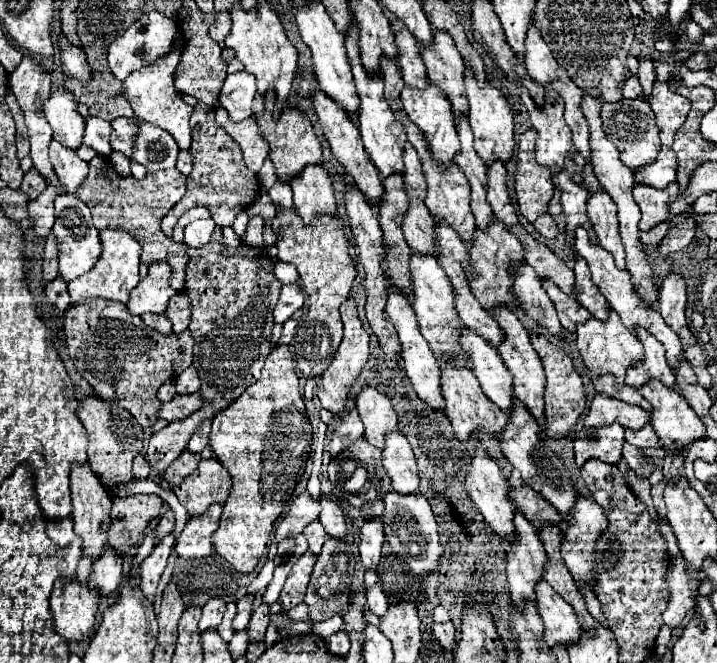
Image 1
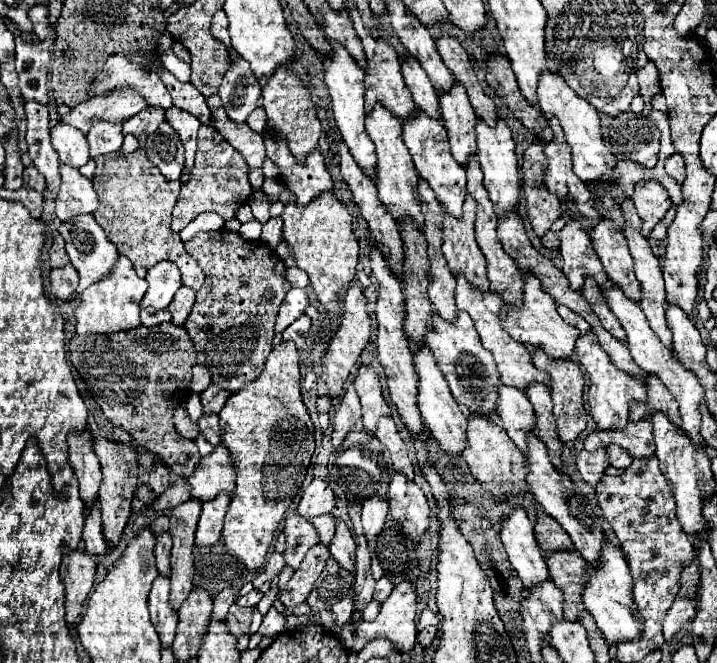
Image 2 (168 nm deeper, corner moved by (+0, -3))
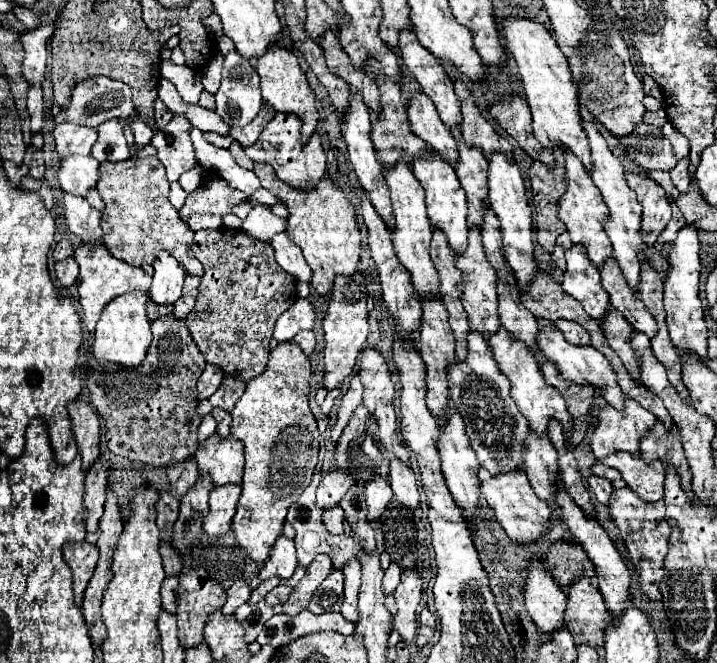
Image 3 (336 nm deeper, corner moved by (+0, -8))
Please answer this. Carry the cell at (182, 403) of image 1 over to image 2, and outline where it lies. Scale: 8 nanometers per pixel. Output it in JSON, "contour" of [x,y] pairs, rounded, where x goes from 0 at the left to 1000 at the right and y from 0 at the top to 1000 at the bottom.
{"contour":[[[293,581],[287,590],[279,593],[279,605],[282,605],[282,623],[293,626],[293,623],[307,623],[307,617],[312,614],[315,602],[321,593],[315,593],[312,587]]]}

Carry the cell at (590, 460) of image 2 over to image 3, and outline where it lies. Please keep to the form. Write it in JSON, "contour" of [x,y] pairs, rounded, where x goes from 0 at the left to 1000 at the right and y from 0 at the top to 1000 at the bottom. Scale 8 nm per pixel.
{"contour":[[[823,718],[823,724],[820,724],[820,739],[828,745],[828,751],[831,751],[837,760],[848,763],[848,754],[851,754],[856,736],[854,736],[851,724],[834,721],[834,718]]]}

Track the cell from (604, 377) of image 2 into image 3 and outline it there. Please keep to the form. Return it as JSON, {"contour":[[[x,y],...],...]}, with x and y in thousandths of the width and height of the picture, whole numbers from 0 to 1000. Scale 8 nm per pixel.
{"contour":[[[873,600],[870,621],[856,618],[851,609],[840,606],[834,615],[834,643],[826,655],[823,676],[831,694],[845,691],[854,682],[876,682],[893,688],[893,664],[915,640],[909,621]]]}

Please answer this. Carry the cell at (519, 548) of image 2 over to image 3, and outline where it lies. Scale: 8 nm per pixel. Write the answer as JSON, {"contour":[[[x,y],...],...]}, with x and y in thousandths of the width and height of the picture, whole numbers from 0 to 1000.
{"contour":[[[742,845],[742,854],[736,857],[731,908],[739,932],[759,956],[773,953],[773,947],[787,947],[789,899],[773,881],[770,869],[759,860],[753,845]]]}

